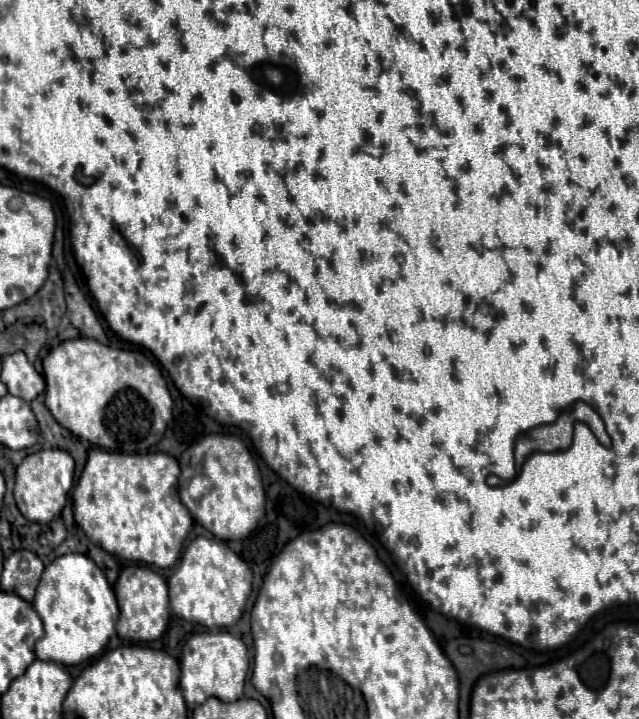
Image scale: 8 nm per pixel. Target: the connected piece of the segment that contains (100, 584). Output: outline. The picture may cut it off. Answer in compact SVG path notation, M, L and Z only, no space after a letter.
M83 554L59 556L45 568L41 582L37 586L33 606L43 620L43 636L35 644L35 654L39 660L53 660L65 666L91 660L105 650L109 638L115 634L115 620L119 616L119 608L117 608L113 588L109 586L105 574L95 566L95 562Z

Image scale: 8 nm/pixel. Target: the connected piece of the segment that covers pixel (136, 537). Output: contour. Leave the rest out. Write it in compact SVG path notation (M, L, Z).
M93 448L73 490L75 522L87 538L123 560L169 568L180 557L193 526L189 510L177 498L177 460L165 452L123 454Z

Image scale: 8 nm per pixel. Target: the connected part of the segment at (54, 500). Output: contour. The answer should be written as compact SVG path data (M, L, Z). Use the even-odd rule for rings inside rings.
M43 448L29 454L15 474L15 502L25 518L31 522L47 524L57 518L67 502L67 494L73 486L73 458L61 448Z

